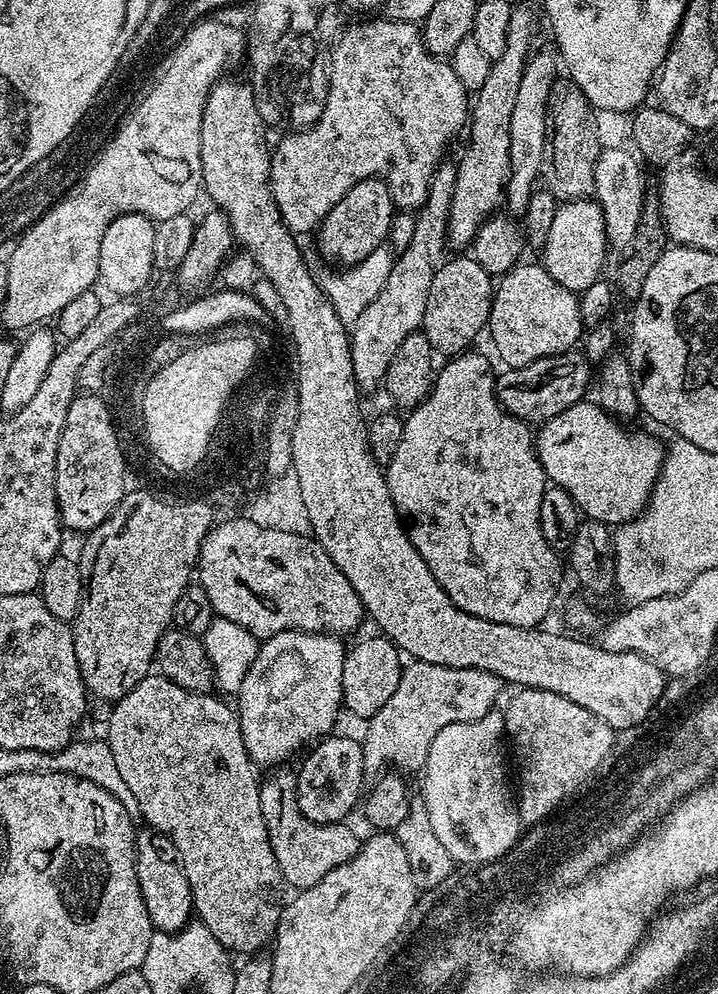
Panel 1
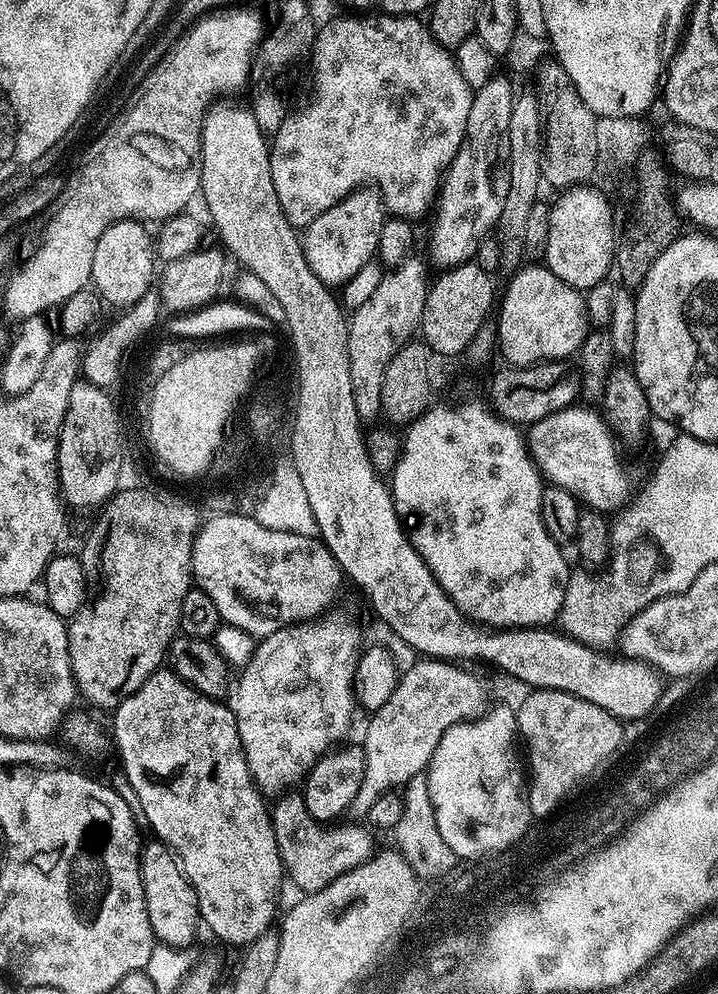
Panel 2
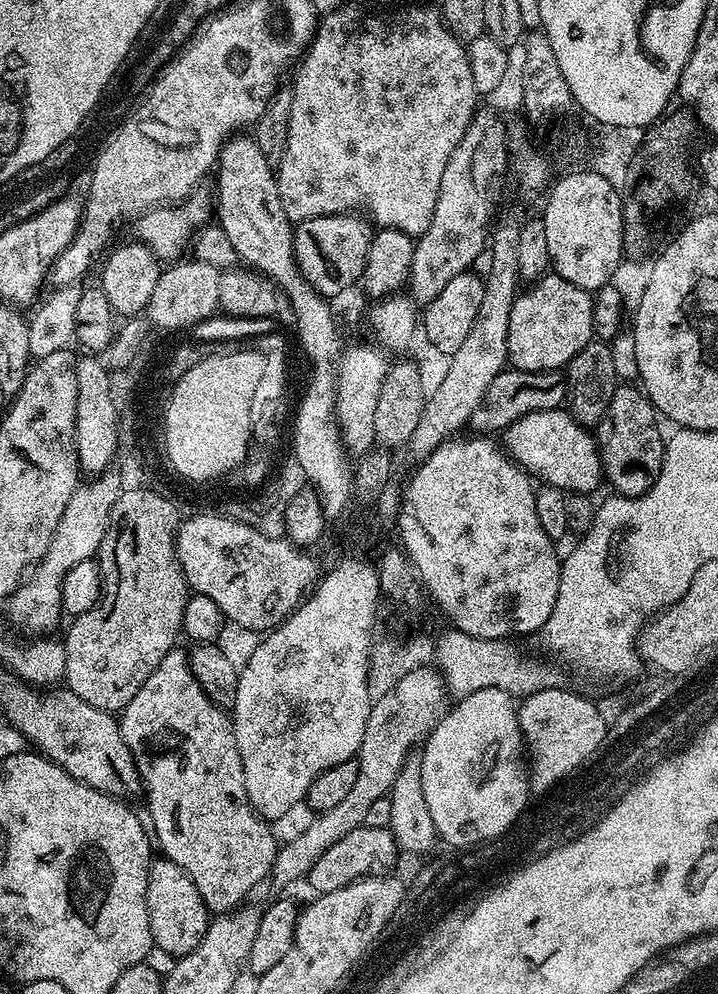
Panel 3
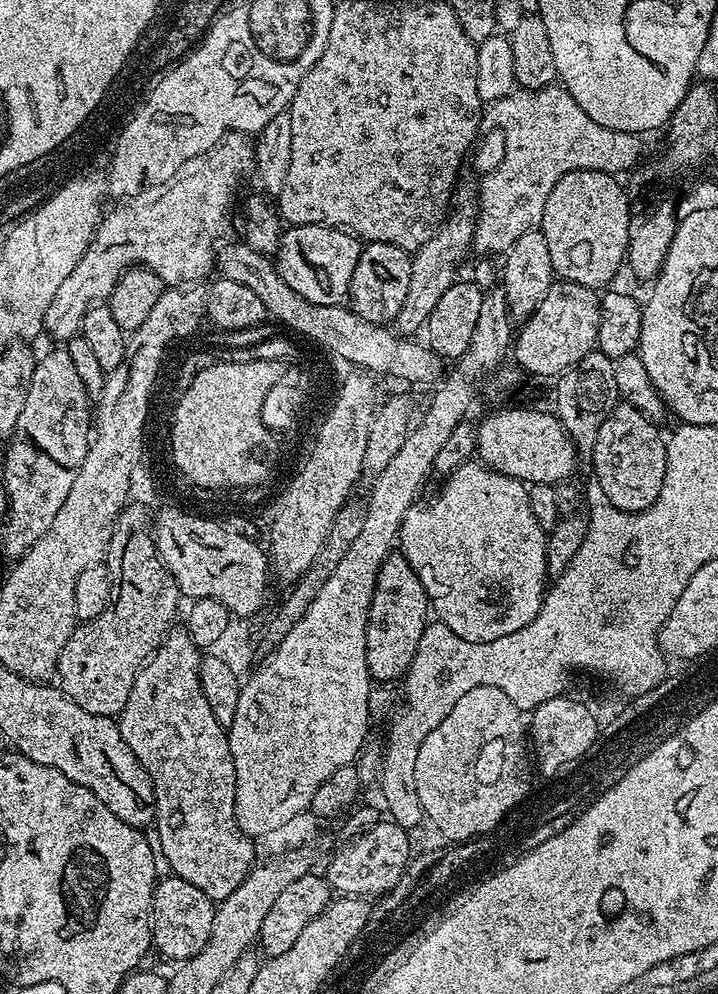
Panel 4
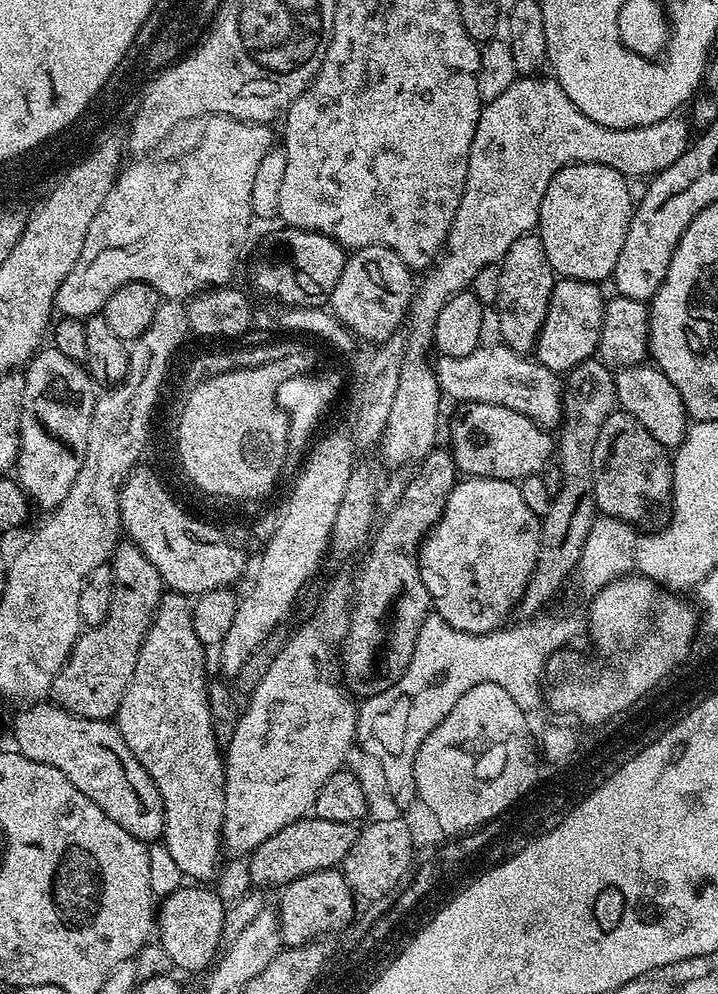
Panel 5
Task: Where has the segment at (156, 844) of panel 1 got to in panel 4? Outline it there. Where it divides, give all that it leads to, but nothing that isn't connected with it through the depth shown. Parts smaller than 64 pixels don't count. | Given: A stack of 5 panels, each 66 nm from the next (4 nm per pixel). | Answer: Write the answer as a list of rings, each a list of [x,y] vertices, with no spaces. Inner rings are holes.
[[[165,875],[152,895],[152,942],[155,951],[173,956],[176,962],[189,960],[206,946],[214,926],[216,904],[198,886],[190,886],[181,876]]]

